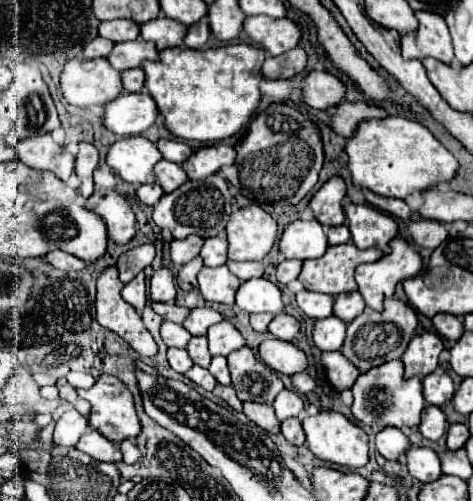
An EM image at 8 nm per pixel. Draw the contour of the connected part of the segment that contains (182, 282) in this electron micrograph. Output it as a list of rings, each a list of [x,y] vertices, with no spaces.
[[[196,257],[196,259],[192,259],[190,263],[182,265],[180,271],[178,271],[178,277],[176,277],[176,279],[178,279],[178,287],[184,289],[184,291],[196,289],[196,287],[198,287],[196,275],[198,275],[198,271],[200,271],[202,267],[204,267],[204,263],[202,263],[200,257]]]

